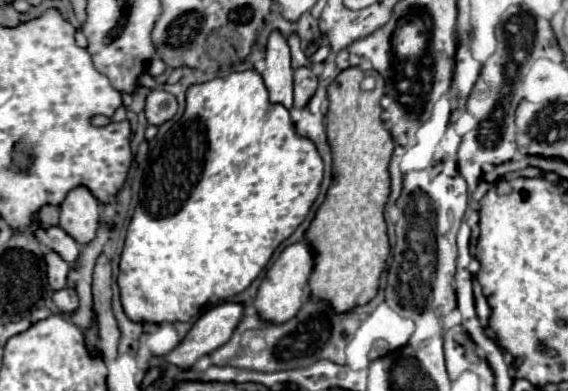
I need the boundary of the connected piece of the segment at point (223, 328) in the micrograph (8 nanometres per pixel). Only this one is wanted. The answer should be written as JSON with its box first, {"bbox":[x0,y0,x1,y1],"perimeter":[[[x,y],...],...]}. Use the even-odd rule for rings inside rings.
{"bbox":[166,302,244,368],"perimeter":[[[222,302],[210,308],[198,318],[186,338],[170,354],[166,354],[166,364],[174,364],[178,368],[192,368],[200,356],[214,352],[230,340],[232,332],[242,320],[242,314],[244,304],[240,302]]]}

